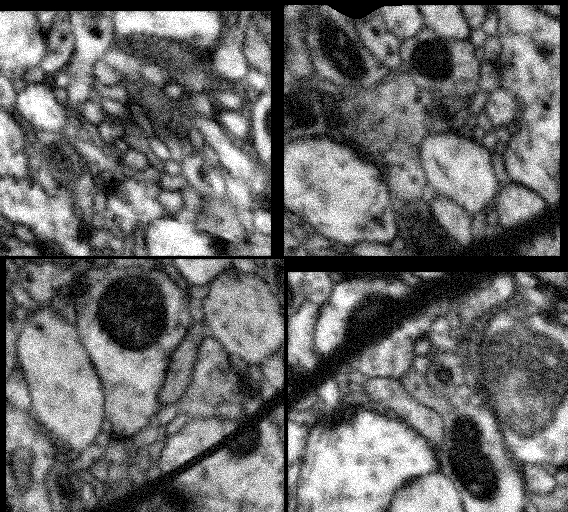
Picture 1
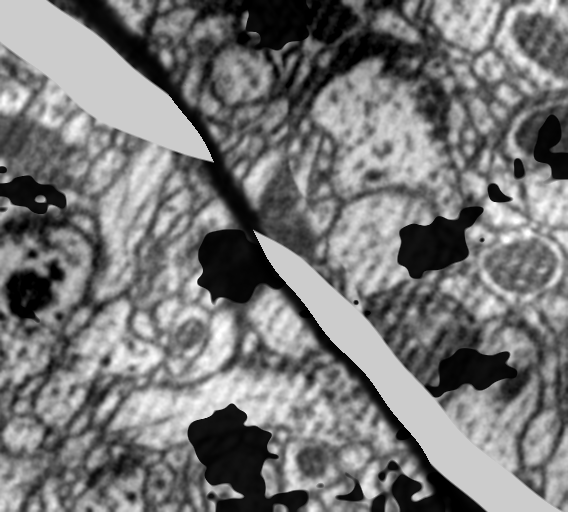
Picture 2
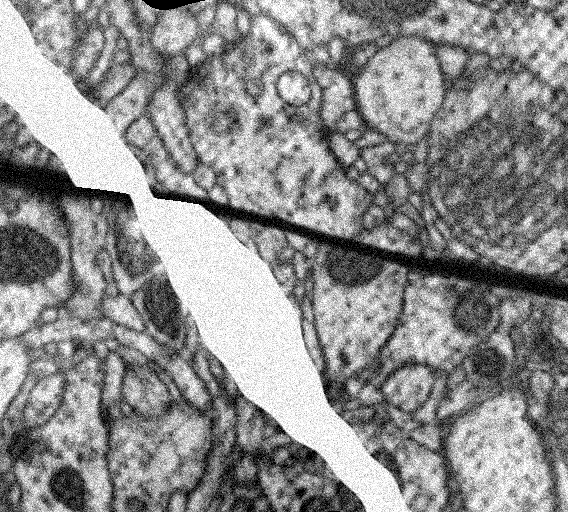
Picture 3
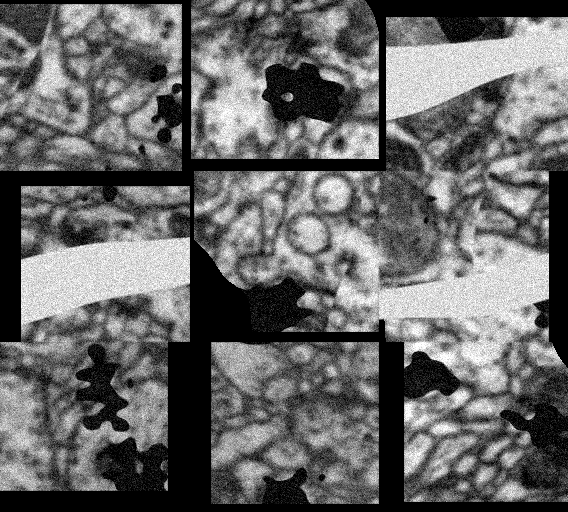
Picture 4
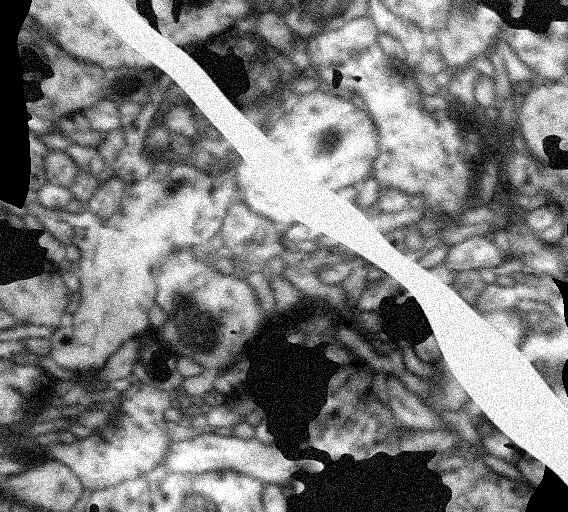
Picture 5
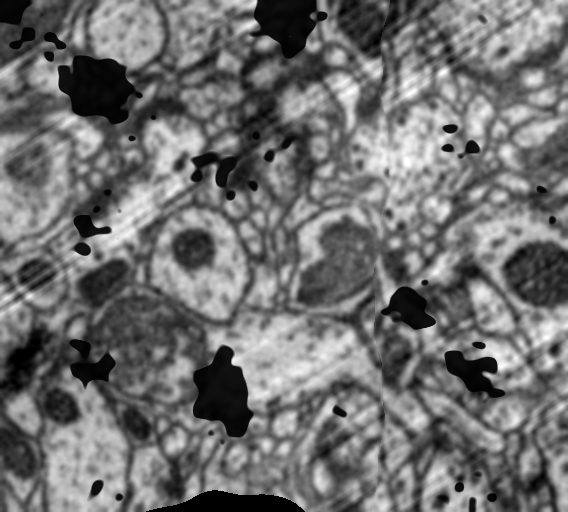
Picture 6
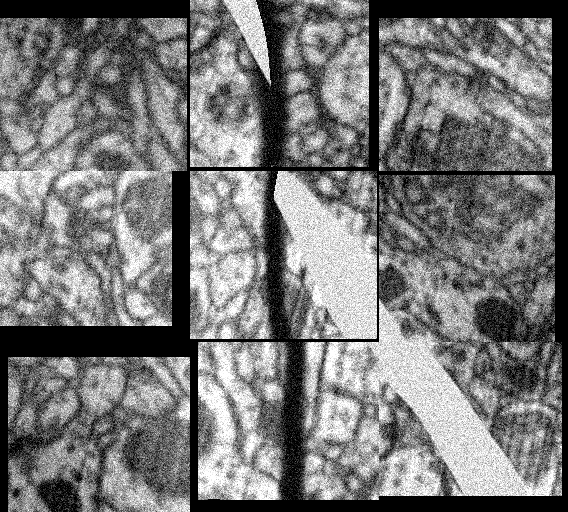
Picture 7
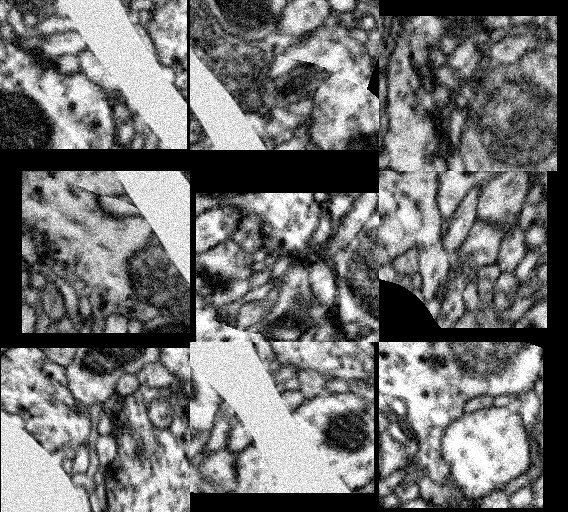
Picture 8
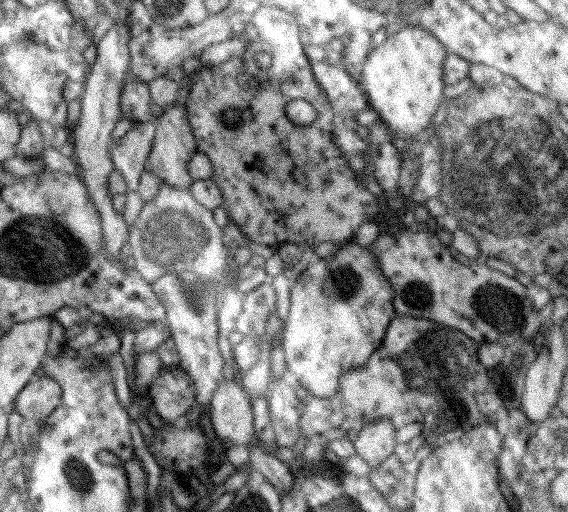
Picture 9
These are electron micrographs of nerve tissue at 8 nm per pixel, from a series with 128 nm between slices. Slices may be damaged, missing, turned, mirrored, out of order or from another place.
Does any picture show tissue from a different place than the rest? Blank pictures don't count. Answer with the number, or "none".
1

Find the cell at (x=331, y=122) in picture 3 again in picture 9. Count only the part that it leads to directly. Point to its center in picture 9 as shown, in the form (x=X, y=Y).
(x=348, y=99)

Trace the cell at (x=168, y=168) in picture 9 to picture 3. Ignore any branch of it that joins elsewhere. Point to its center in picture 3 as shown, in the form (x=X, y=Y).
(x=165, y=110)

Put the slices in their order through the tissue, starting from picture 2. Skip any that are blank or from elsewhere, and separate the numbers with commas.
2, 5, 6, 8, 4, 9, 3, 7

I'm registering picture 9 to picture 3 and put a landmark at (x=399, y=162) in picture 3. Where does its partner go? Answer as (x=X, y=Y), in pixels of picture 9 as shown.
(x=393, y=162)

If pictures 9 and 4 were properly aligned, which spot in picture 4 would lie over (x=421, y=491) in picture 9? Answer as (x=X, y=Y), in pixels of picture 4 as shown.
(x=348, y=127)

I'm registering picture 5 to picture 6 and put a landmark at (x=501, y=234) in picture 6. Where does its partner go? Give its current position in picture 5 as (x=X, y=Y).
(x=239, y=496)

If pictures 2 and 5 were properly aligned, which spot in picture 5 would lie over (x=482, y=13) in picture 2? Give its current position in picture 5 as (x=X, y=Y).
(x=567, y=94)

